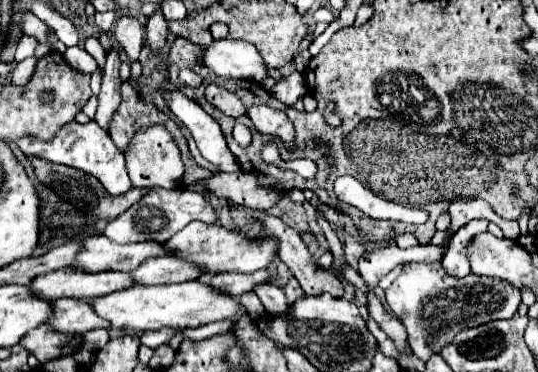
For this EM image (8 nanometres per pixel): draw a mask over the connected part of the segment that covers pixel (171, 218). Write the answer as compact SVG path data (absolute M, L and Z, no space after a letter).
M154 186L154 188L150 188L150 194L146 194L140 202L136 202L124 214L120 214L112 222L108 222L104 236L118 244L144 242L144 240L166 242L168 238L172 238L176 232L180 232L192 220L200 220L206 224L212 224L216 220L212 206L204 200L204 196L200 192L192 192L192 190L184 190L184 188L164 190L164 188Z

